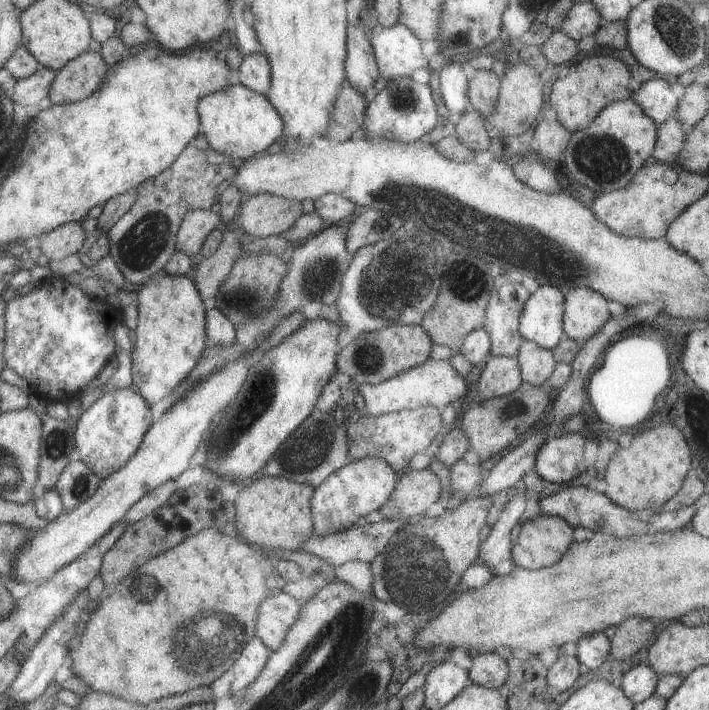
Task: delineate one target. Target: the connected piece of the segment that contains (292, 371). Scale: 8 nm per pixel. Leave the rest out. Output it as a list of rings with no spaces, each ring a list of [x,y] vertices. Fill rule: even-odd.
[[[319,316],[304,321],[294,332],[291,332],[281,343],[265,352],[247,372],[246,380],[236,393],[232,402],[223,409],[216,422],[205,432],[209,451],[205,465],[221,479],[236,482],[238,479],[253,477],[272,458],[283,442],[310,416],[322,389],[338,373],[338,334],[340,330],[332,323]]]

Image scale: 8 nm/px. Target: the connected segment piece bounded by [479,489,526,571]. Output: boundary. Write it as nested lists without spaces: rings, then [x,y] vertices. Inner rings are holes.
[[[516,489],[515,496],[503,508],[500,518],[491,526],[486,540],[480,545],[479,558],[492,571],[499,563],[511,556],[511,534],[520,524],[520,516],[524,514],[525,497],[523,489]]]

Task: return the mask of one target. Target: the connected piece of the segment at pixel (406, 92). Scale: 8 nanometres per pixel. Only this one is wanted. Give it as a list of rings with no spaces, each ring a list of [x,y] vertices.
[[[411,76],[392,79],[383,90],[375,92],[367,103],[364,120],[367,121],[365,136],[368,140],[396,139],[403,143],[418,141],[441,123],[430,84],[419,83]]]

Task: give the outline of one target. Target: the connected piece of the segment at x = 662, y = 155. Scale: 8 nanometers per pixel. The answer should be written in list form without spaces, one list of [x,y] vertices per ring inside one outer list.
[[[673,116],[667,118],[657,127],[657,141],[650,160],[674,165],[684,146],[685,136],[680,122]]]

